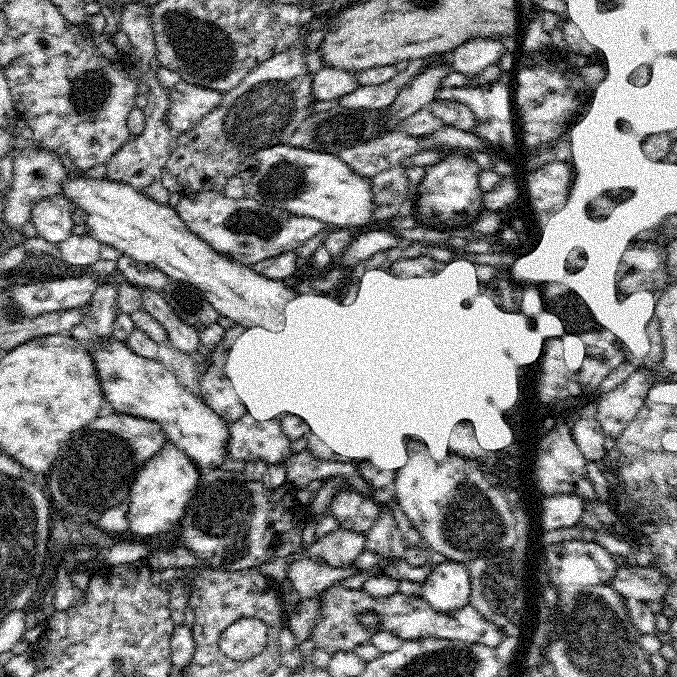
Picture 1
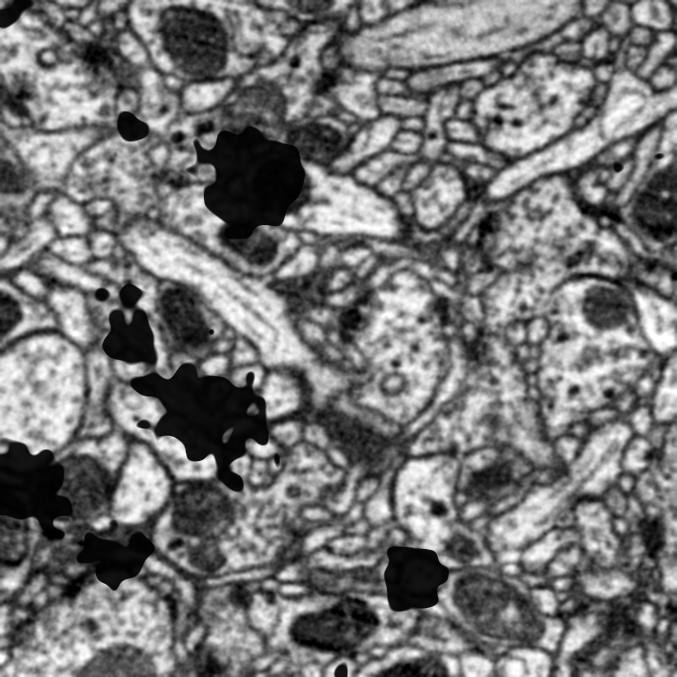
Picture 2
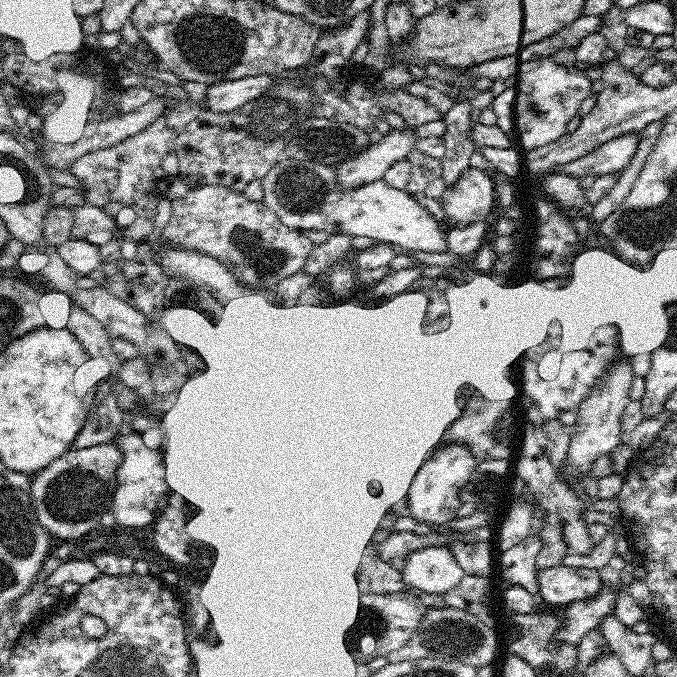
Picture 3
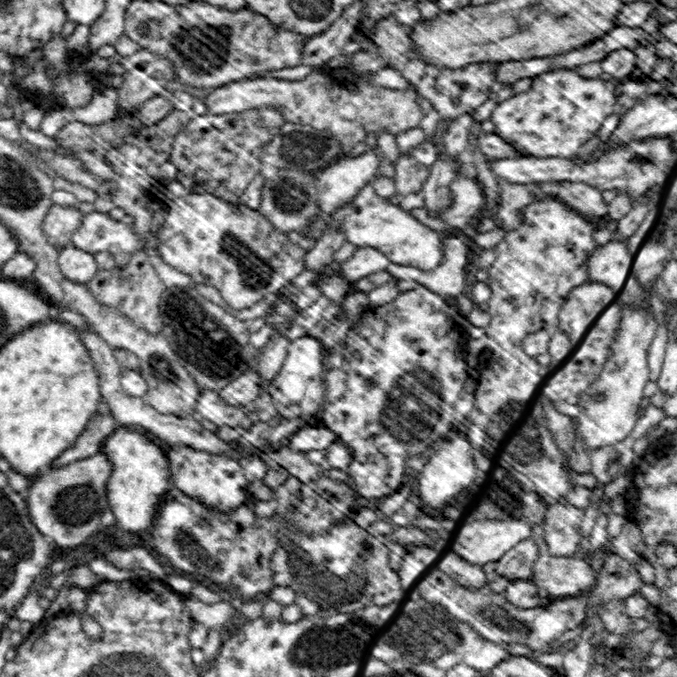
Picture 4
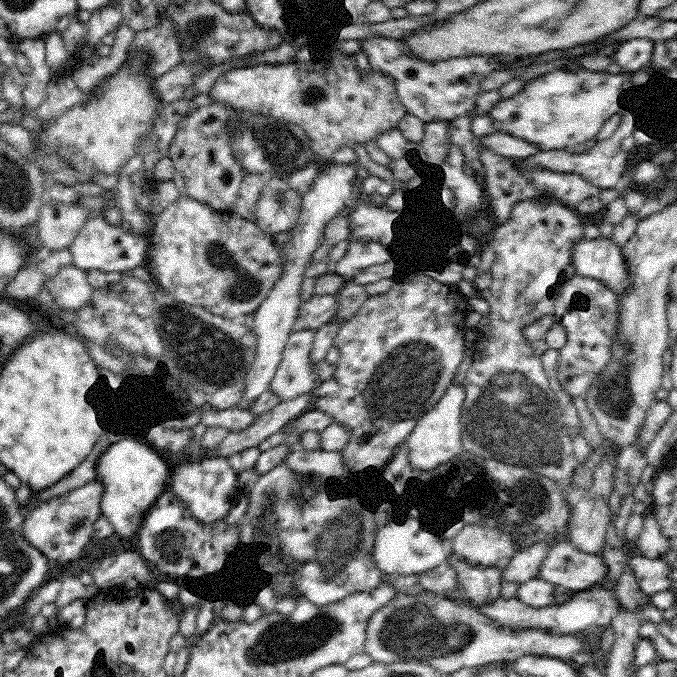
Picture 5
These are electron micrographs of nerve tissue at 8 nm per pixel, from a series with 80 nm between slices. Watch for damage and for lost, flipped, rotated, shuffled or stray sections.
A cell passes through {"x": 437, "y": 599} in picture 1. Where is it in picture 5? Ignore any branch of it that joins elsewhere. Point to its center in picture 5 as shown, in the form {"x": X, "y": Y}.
{"x": 409, "y": 547}

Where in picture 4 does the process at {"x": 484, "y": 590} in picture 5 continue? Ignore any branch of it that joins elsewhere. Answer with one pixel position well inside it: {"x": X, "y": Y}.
{"x": 469, "y": 575}

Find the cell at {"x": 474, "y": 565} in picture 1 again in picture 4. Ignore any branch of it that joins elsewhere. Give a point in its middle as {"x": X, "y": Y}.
{"x": 491, "y": 616}

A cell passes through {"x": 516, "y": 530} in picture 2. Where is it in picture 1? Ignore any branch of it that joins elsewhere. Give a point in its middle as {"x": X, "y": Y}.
{"x": 559, "y": 465}

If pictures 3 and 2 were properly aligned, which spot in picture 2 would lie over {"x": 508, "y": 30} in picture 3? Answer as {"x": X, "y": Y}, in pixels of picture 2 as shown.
{"x": 498, "y": 30}

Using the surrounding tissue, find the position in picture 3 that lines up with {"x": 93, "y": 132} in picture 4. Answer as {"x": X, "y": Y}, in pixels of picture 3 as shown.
{"x": 97, "y": 130}

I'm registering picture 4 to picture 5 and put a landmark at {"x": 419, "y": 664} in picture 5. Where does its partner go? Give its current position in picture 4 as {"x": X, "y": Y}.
{"x": 418, "y": 669}

